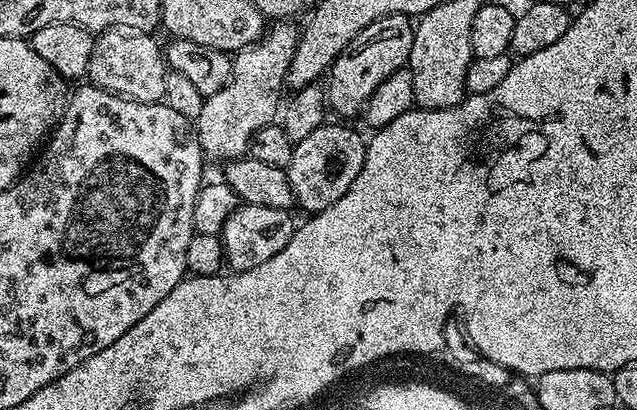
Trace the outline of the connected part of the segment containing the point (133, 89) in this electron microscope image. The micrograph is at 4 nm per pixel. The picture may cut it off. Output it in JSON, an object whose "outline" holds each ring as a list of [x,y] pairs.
{"outline":[[[110,25],[96,38],[93,47],[93,57],[89,61],[88,80],[112,93],[119,94],[132,101],[161,101],[167,91],[167,75],[170,70],[163,52],[162,42],[156,41],[153,33],[135,31],[135,27],[119,27]]]}

